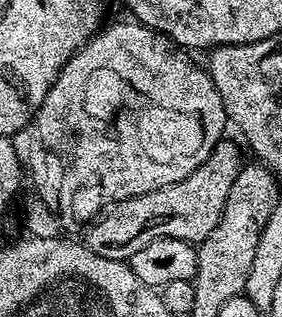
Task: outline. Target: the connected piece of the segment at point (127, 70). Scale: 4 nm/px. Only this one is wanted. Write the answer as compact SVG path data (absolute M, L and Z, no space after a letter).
M137 21L130 23L107 22L97 33L87 39L84 46L77 51L69 61L62 64L62 71L56 77L52 89L48 89L48 97L44 97L42 107L36 116L36 126L40 145L34 156L28 161L28 171L34 174L34 183L38 186L36 195L58 215L63 228L79 227L85 228L87 224L98 218L111 205L118 203L121 199L136 197L144 193L152 193L152 189L163 187L176 181L184 181L188 173L192 173L200 165L204 165L206 158L210 156L214 147L227 134L228 120L224 101L220 99L220 93L212 81L209 71L198 67L189 59L187 52L166 35L154 31L151 27Z

